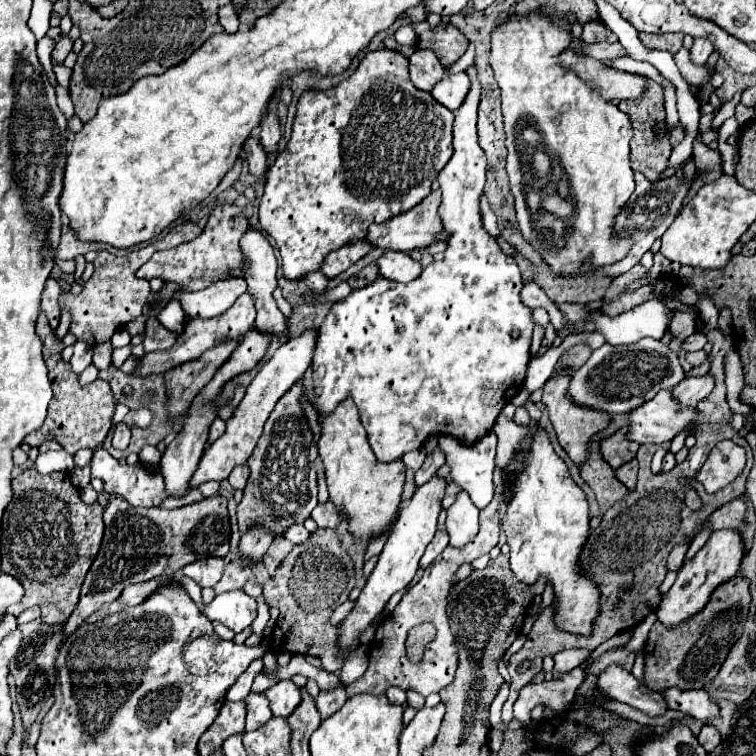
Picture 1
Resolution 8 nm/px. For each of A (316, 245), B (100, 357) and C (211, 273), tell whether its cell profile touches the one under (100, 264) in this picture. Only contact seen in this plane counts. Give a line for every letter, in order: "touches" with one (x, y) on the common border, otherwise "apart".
A: apart
B: touches (101, 343)
C: touches (166, 249)

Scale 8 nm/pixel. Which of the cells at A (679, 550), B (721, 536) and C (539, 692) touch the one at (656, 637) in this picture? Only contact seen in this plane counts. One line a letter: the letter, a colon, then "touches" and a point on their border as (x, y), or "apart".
A: apart
B: touches (700, 611)
C: apart

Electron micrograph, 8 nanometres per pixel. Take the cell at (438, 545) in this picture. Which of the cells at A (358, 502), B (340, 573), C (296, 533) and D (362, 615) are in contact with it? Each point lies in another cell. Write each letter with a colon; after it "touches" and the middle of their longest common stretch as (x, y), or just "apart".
A: apart
B: apart
C: apart
D: touches (432, 538)

